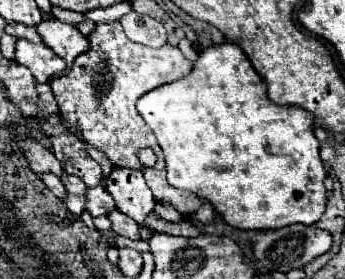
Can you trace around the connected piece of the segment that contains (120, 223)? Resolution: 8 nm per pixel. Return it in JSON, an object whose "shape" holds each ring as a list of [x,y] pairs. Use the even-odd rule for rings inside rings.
{"shape":[[[110,211],[108,213],[108,219],[110,219],[110,225],[112,225],[112,231],[116,235],[122,235],[122,237],[130,237],[130,239],[138,239],[138,231],[140,231],[140,225],[136,221],[132,221],[128,215],[120,213],[120,211]]]}

